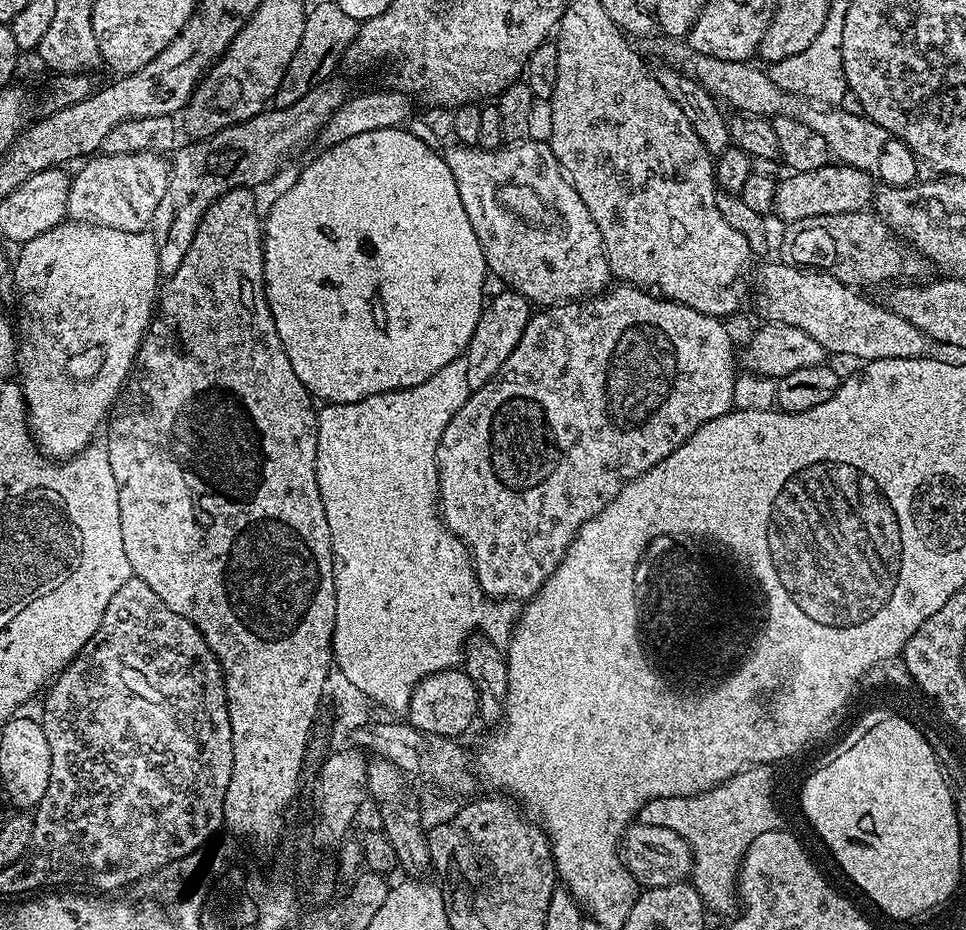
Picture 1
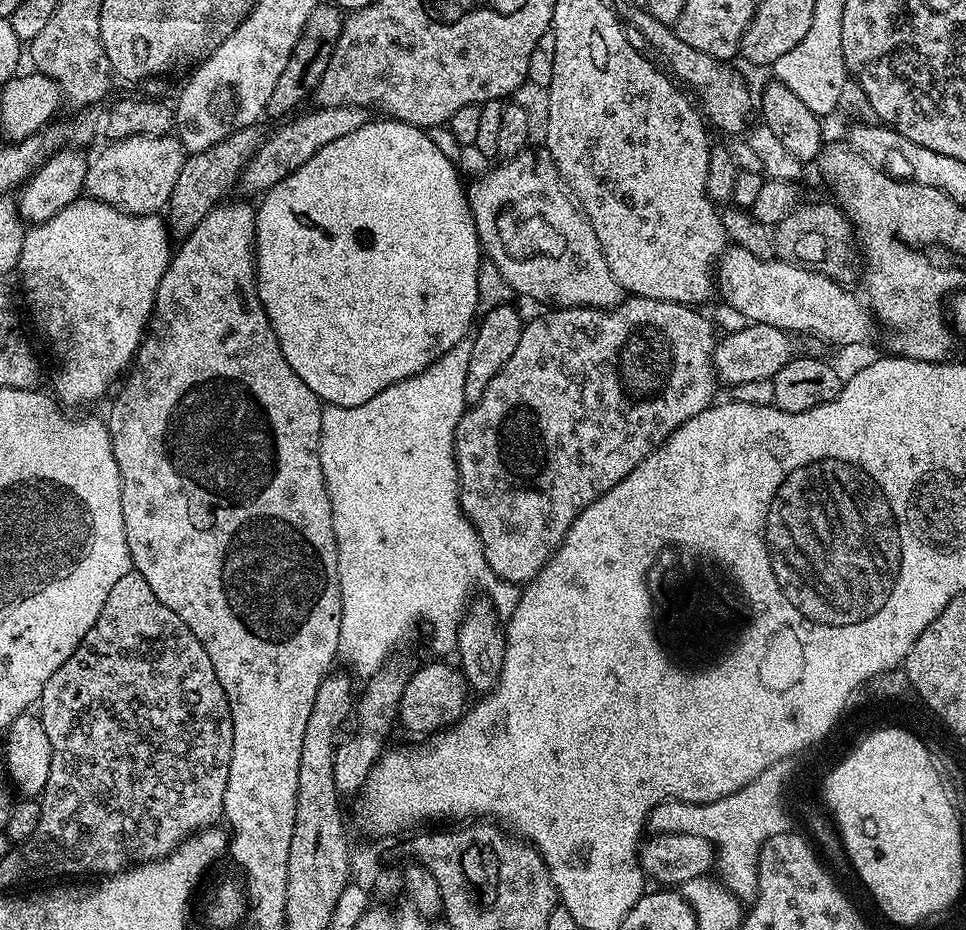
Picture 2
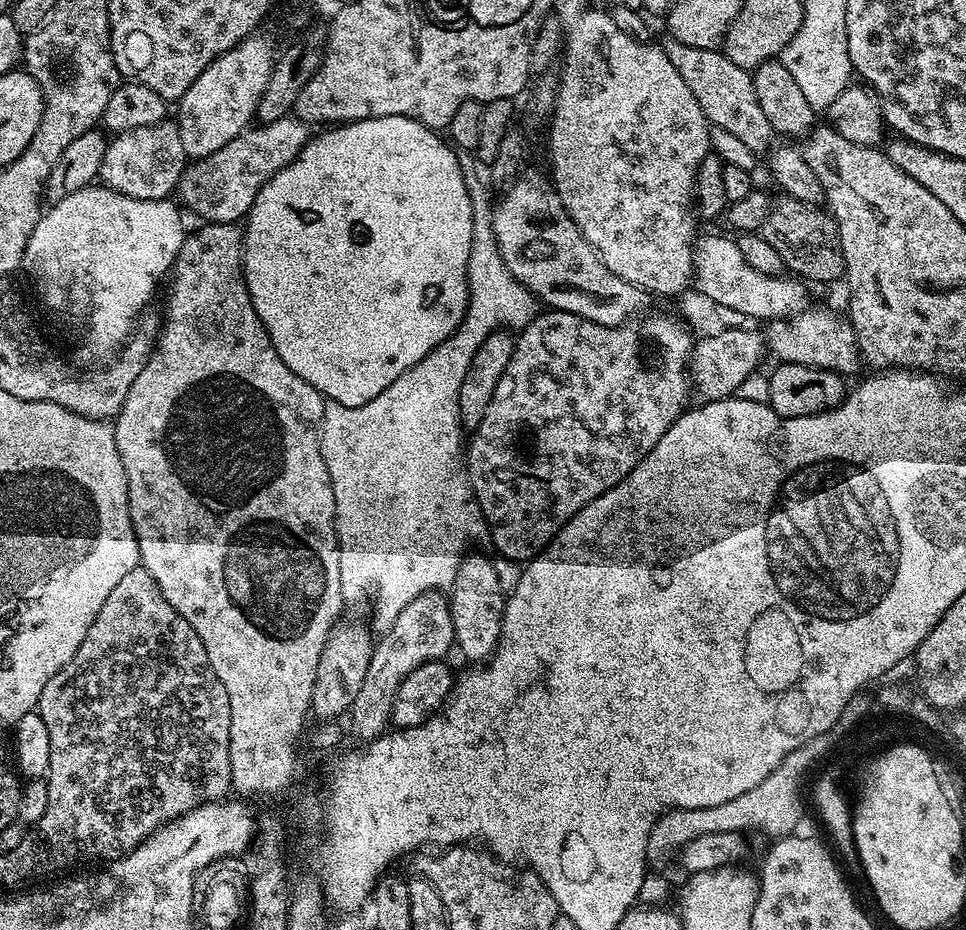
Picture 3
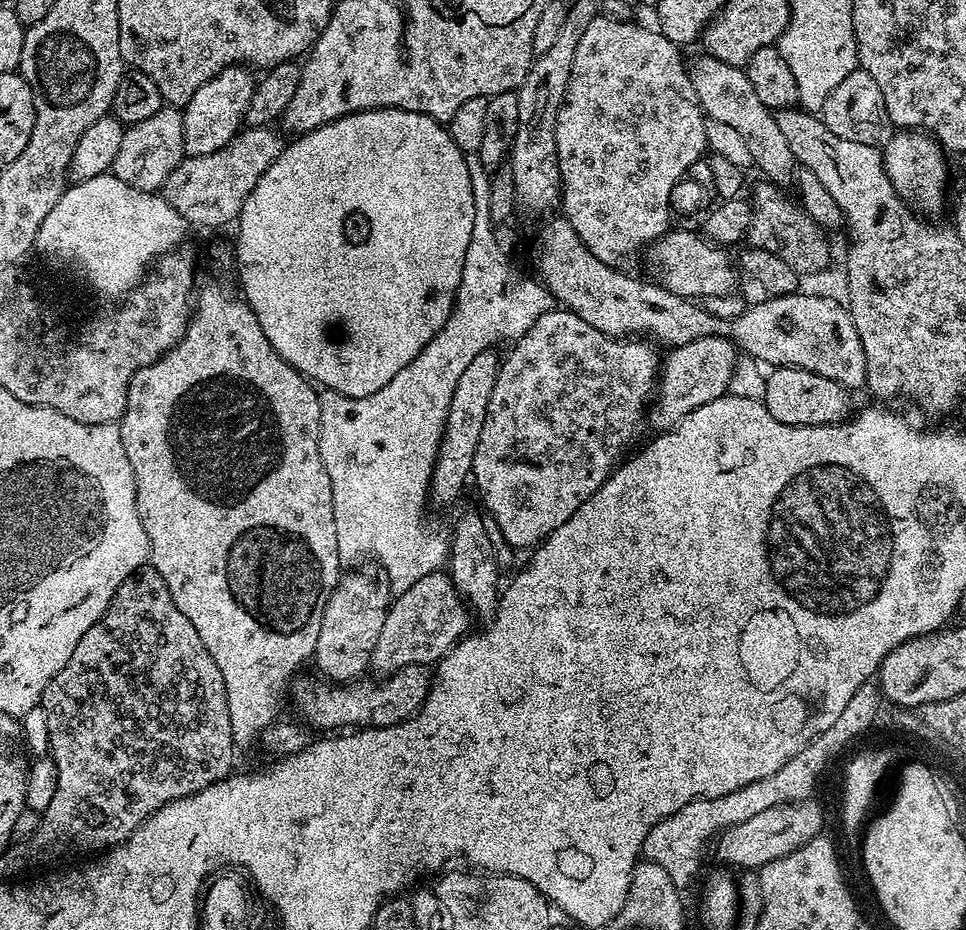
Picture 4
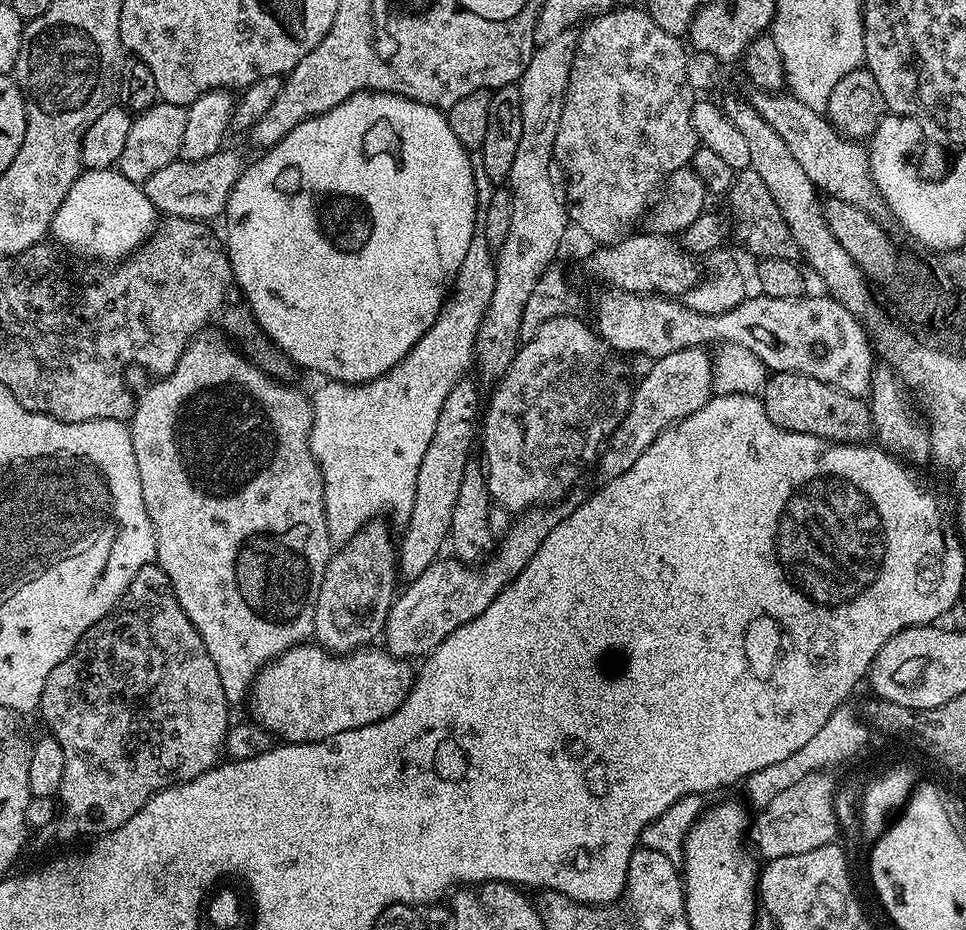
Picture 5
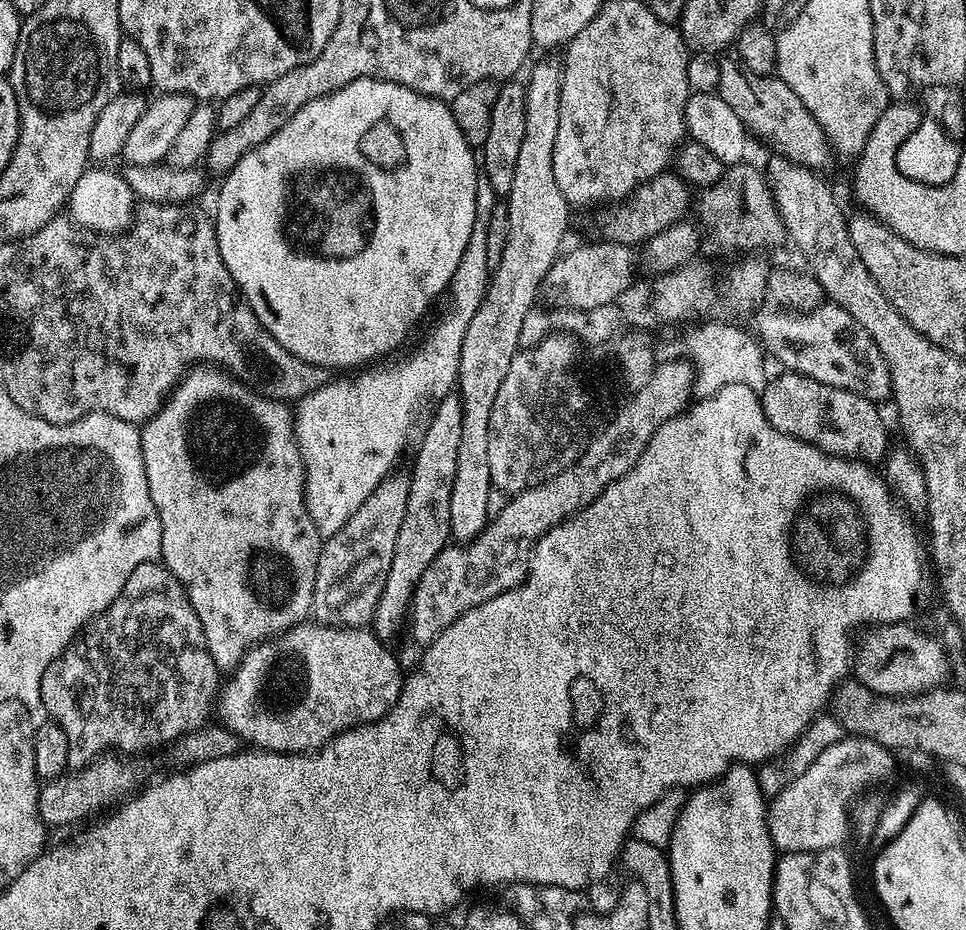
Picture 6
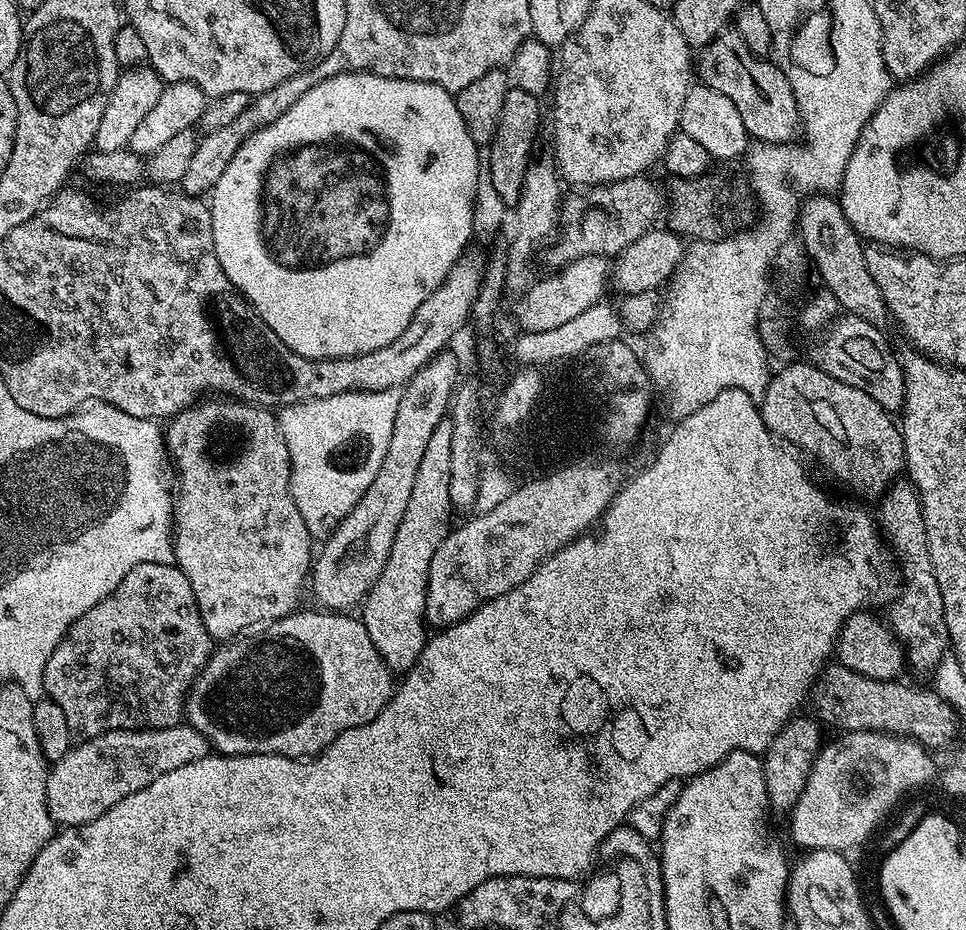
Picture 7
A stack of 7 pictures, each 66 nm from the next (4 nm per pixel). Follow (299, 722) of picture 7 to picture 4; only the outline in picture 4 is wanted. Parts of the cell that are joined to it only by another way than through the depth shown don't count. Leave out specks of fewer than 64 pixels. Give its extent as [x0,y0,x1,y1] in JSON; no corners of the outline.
[296,664,433,730]

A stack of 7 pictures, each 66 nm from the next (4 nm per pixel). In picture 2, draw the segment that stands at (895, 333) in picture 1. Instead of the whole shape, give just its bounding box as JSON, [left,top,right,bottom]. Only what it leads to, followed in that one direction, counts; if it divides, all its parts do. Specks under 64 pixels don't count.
[714,247,874,344]

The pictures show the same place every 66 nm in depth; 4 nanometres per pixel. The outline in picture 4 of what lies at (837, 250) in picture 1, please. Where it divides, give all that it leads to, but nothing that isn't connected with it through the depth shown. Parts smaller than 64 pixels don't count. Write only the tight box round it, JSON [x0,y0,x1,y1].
[746,182,832,278]

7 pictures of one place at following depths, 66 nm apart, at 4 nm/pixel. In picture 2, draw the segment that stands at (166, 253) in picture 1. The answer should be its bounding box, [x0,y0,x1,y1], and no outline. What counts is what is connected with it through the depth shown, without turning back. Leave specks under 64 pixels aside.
[166,127,262,238]

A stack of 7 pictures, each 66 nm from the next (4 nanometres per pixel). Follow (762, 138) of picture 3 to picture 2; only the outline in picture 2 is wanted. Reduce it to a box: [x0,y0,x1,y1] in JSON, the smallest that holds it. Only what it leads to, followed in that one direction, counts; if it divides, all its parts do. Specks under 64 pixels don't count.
[622,6,754,134]

